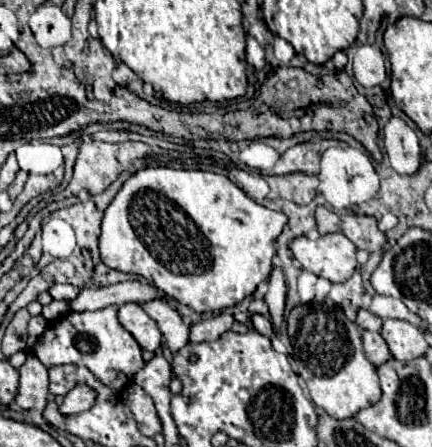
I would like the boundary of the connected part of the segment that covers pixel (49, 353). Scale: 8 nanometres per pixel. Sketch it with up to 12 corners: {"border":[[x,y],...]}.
{"border":[[117,306],[47,322],[33,354],[121,392],[143,368]]}

